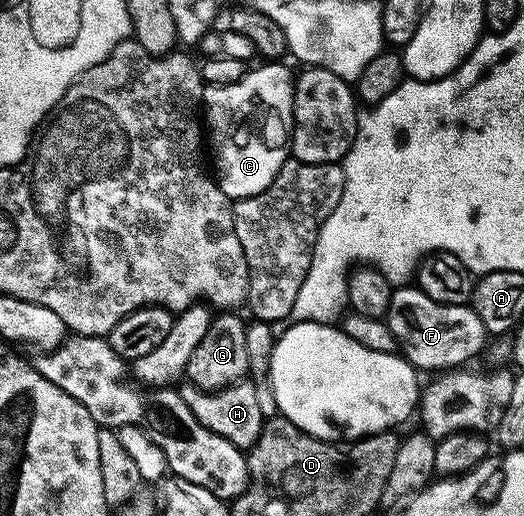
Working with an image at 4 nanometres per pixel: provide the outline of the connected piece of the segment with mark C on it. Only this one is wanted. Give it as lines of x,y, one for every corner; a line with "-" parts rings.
257,66
251,67
246,75
240,77
236,82
231,84
211,84
203,87
202,104
204,105
204,124
208,129
208,144
214,147
214,168
218,189
226,195
231,202
243,200
249,196
260,194
264,190
268,190
268,186
272,186
272,182
276,178
276,174
280,174
280,170
284,166
284,162
288,159
288,149
290,147
290,130
294,126
294,82
296,76
291,72
261,72

